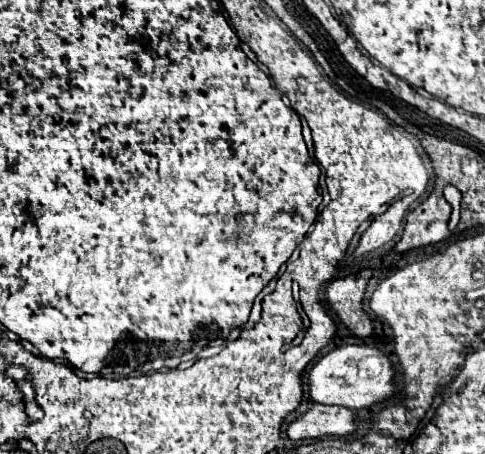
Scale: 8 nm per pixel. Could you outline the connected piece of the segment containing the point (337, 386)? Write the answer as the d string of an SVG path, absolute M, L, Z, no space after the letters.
M366 345L338 347L324 355L310 369L310 395L316 403L322 405L342 405L350 409L372 407L376 403L396 397L394 367L390 359L376 347Z

